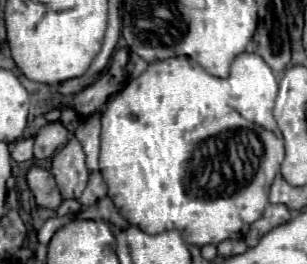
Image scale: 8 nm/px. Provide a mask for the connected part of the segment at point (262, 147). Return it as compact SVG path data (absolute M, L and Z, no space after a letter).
M244 52L240 54L234 62L232 62L232 72L226 80L220 80L216 76L210 76L208 72L202 70L202 66L198 66L198 62L194 62L188 56L176 56L176 58L168 58L162 62L154 62L146 68L146 72L142 72L138 78L132 78L126 88L122 92L118 92L114 98L110 98L110 102L106 104L106 110L102 112L102 136L100 136L100 172L102 178L108 186L108 196L114 200L116 208L120 210L120 214L134 226L138 226L140 230L146 230L146 234L158 234L162 230L174 228L182 234L186 244L196 244L196 246L204 246L204 244L220 244L222 240L228 238L240 238L246 234L248 226L252 222L256 222L262 216L262 210L268 204L268 192L270 192L270 184L274 180L274 176L280 170L280 164L284 160L284 142L282 138L278 138L274 132L266 132L264 128L260 128L254 122L244 120L228 102L228 98L276 98L278 96L278 80L272 72L272 68L258 56L258 54L250 54Z

